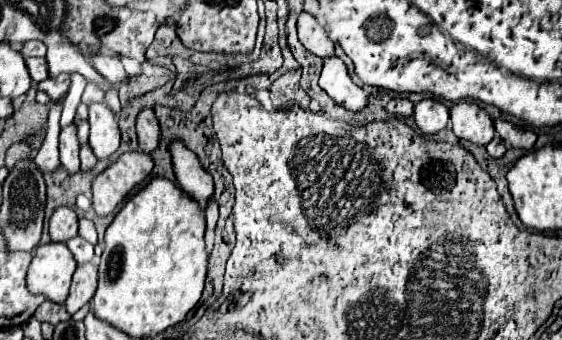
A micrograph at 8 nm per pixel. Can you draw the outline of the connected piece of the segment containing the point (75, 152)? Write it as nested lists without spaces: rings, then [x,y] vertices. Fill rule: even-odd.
[[[71,124],[71,126],[61,130],[59,154],[61,154],[61,166],[69,174],[79,172],[79,142],[77,142],[77,128],[75,128],[75,124]]]

